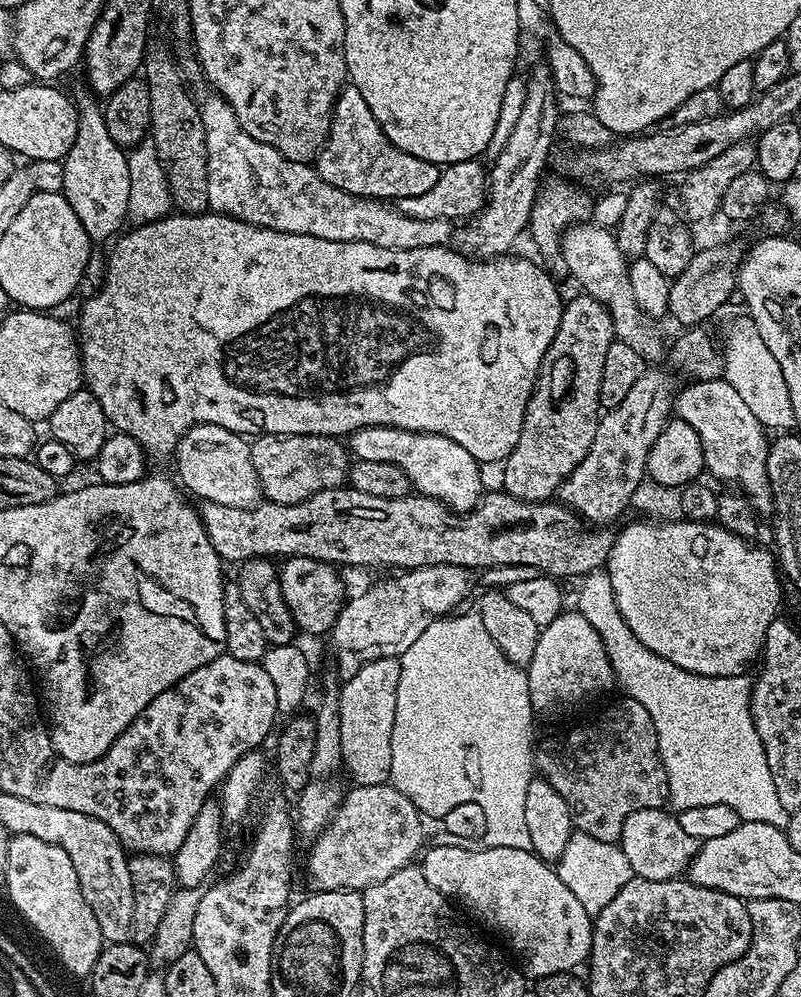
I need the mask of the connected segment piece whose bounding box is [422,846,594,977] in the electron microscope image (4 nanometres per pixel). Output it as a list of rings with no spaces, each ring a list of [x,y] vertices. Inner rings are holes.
[[[432,846],[429,852],[423,853],[424,864],[422,863],[422,871],[426,882],[430,882],[430,886],[434,886],[434,890],[438,890],[443,896],[448,897],[449,901],[455,902],[457,905],[465,904],[482,923],[488,928],[493,928],[496,932],[501,932],[508,939],[508,944],[524,959],[523,967],[527,969],[533,977],[545,976],[546,974],[558,974],[559,972],[571,972],[579,969],[589,959],[592,950],[592,926],[593,917],[589,916],[586,910],[582,910],[582,902],[578,902],[578,898],[574,898],[574,894],[570,894],[570,890],[562,882],[559,871],[551,863],[540,859],[531,850],[514,850],[513,848],[490,848],[480,846],[477,850],[454,849],[453,846]]]

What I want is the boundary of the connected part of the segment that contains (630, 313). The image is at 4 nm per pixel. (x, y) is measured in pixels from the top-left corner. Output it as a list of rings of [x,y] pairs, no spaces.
[[[593,222],[574,223],[565,230],[560,239],[560,246],[563,248],[563,256],[569,264],[570,277],[581,289],[585,284],[588,284],[588,287],[583,291],[586,292],[592,288],[589,295],[593,294],[593,292],[600,292],[600,296],[604,296],[604,292],[608,292],[608,296],[612,296],[612,300],[620,300],[620,304],[612,304],[611,307],[616,308],[616,312],[620,312],[620,316],[613,318],[613,320],[620,320],[620,324],[613,323],[615,339],[619,340],[624,336],[621,341],[627,346],[644,348],[644,352],[648,352],[648,348],[652,348],[652,344],[648,344],[648,333],[650,332],[644,332],[644,328],[640,328],[640,311],[642,311],[642,308],[632,308],[632,304],[628,304],[628,300],[632,300],[637,293],[633,291],[634,286],[628,281],[628,268],[626,266],[628,264],[626,263],[625,256],[619,252],[615,235],[613,235],[609,229],[607,232],[606,229],[599,228],[598,225],[592,223]]]

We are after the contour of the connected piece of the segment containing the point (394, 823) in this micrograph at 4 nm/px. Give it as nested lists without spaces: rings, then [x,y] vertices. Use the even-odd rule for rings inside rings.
[[[391,782],[379,784],[378,786],[362,786],[361,784],[357,784],[349,787],[347,791],[345,791],[344,799],[340,801],[340,806],[336,810],[336,815],[329,820],[327,826],[324,827],[324,831],[319,833],[319,835],[311,841],[311,844],[313,843],[312,849],[308,852],[308,880],[313,884],[311,887],[317,892],[363,890],[367,888],[368,885],[375,884],[378,880],[385,880],[390,876],[390,874],[394,874],[400,868],[407,867],[412,861],[415,861],[412,859],[415,858],[416,851],[418,851],[417,856],[421,851],[420,843],[424,840],[424,828],[420,825],[420,820],[422,821],[422,813],[416,809],[414,802],[410,802],[410,798],[406,798],[406,794],[399,792]]]

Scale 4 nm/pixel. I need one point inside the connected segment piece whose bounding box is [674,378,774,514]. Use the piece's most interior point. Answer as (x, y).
(736, 451)

